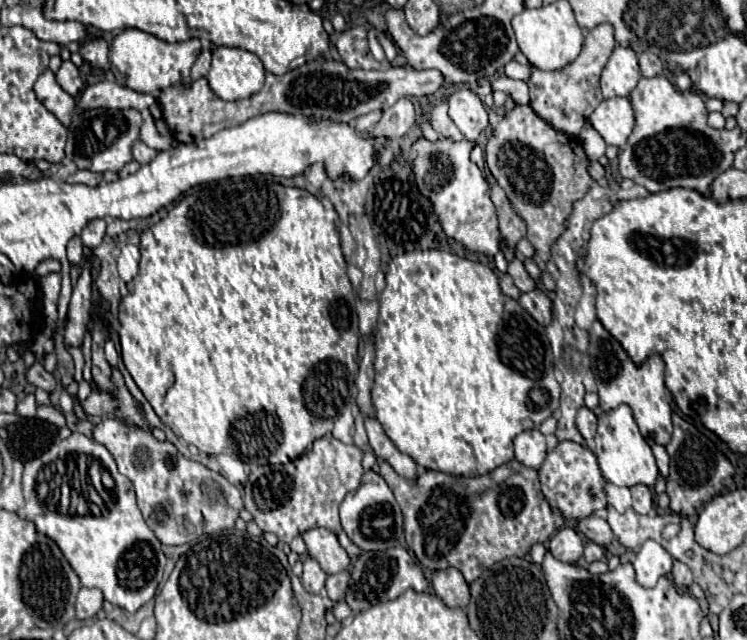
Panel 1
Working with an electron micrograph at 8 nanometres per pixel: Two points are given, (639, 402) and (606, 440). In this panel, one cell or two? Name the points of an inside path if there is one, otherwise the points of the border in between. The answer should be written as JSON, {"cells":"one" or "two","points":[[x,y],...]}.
{"cells":"two","points":[[600,407],[608,411],[609,409],[615,409],[619,405],[627,404],[633,410],[633,415],[641,435],[650,442]]}

